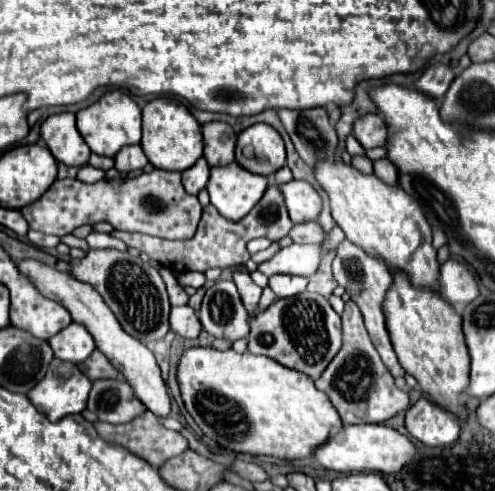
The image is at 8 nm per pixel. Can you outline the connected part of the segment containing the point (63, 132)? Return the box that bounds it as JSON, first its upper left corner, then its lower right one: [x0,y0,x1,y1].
[41,112,91,168]

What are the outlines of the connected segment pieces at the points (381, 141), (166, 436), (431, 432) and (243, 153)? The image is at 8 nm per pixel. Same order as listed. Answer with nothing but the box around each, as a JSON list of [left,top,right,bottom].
[[353,114,387,150],[95,410,189,468],[405,398,461,446],[235,124,285,174]]

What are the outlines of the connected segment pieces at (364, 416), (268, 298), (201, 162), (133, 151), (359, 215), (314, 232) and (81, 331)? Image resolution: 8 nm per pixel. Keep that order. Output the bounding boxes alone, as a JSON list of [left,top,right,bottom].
[[315,300,409,424],[250,286,277,319],[183,158,209,196],[115,144,147,172],[315,158,439,290],[289,222,323,244],[49,324,95,364]]

